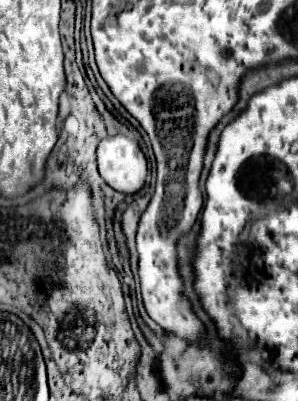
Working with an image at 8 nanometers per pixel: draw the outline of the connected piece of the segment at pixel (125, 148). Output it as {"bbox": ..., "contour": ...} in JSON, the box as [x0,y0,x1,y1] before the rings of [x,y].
{"bbox":[96,134,146,194],"contour":[[[124,134],[100,140],[96,148],[96,162],[104,182],[122,194],[134,194],[146,182],[146,158],[138,142]]]}

